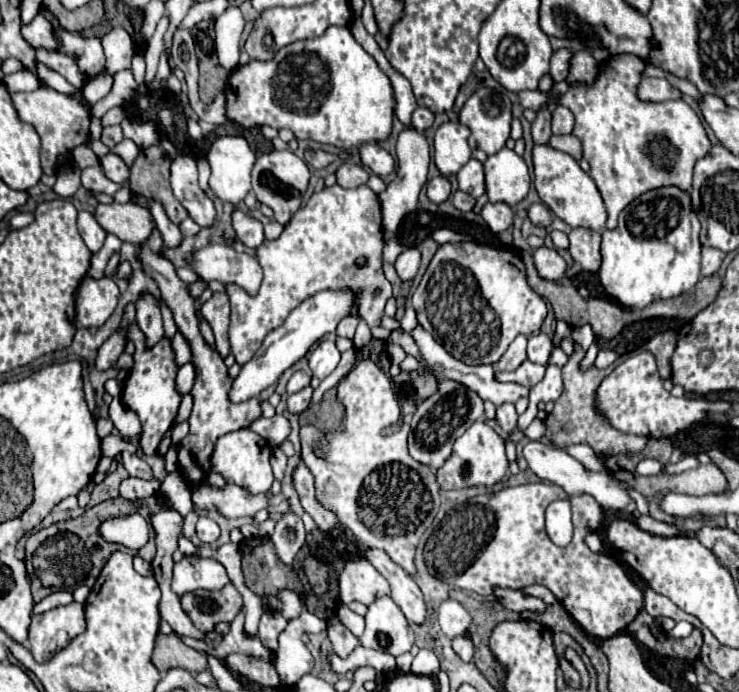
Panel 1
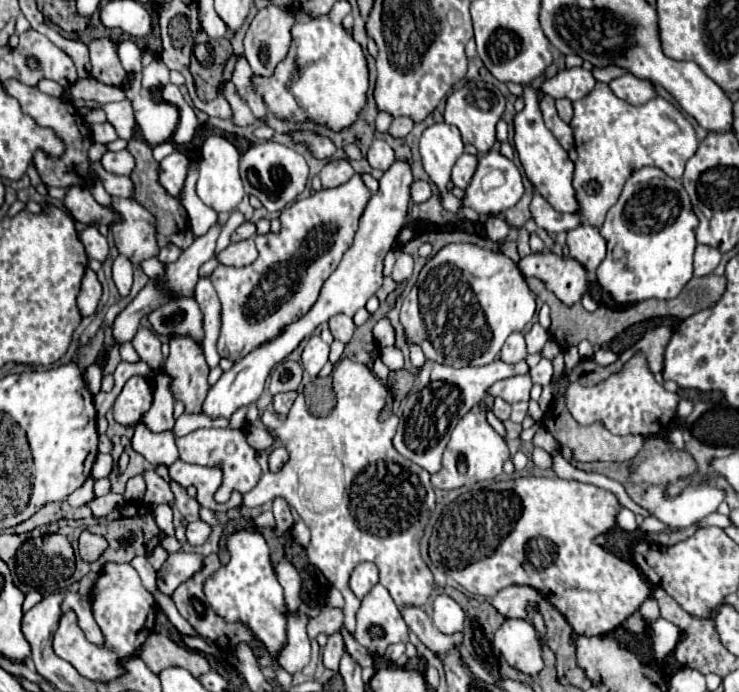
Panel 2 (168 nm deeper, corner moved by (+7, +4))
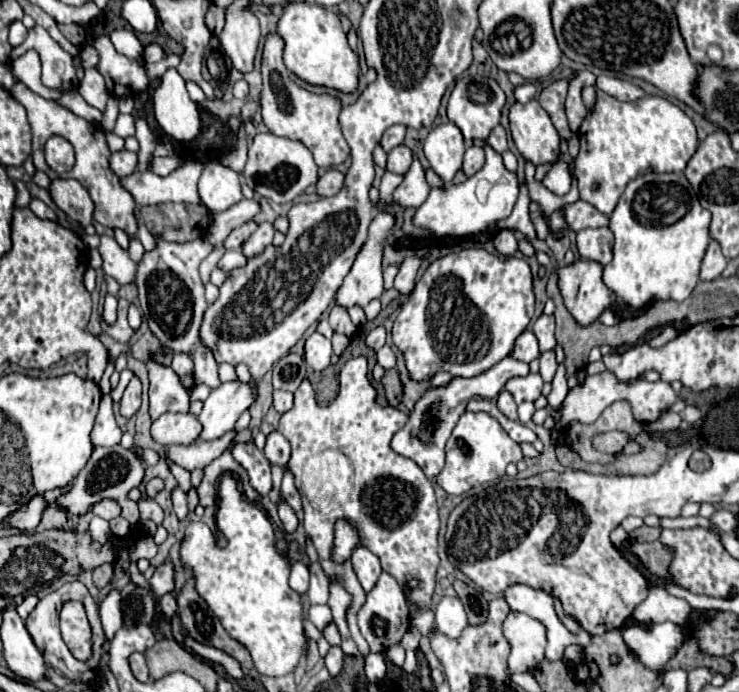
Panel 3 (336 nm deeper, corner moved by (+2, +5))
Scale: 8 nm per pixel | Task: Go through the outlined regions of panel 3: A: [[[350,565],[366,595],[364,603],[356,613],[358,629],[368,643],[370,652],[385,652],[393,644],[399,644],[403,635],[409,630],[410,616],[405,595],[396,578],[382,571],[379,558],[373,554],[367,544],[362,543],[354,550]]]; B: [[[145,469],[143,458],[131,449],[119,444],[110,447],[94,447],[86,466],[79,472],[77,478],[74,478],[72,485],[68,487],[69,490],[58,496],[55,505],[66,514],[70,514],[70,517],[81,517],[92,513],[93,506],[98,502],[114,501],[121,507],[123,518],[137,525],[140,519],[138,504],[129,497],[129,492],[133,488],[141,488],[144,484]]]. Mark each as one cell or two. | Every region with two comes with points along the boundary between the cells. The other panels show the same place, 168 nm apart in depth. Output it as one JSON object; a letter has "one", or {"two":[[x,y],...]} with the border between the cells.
{"A":{"two":[[382,571],[378,575],[373,587],[365,594]]},"B":"one"}

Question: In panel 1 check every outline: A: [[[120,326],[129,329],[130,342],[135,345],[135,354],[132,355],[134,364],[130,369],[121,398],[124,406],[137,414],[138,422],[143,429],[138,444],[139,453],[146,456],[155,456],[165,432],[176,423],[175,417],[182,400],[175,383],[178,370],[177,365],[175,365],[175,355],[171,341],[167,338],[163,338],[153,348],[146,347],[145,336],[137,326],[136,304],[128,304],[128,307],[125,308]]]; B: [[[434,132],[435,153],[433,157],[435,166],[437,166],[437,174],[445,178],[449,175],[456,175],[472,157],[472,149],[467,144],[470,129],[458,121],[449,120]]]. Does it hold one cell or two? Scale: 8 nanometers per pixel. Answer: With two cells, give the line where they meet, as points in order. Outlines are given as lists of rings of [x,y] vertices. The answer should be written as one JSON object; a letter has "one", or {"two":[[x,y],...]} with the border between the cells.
{"A":"one","B":"one"}

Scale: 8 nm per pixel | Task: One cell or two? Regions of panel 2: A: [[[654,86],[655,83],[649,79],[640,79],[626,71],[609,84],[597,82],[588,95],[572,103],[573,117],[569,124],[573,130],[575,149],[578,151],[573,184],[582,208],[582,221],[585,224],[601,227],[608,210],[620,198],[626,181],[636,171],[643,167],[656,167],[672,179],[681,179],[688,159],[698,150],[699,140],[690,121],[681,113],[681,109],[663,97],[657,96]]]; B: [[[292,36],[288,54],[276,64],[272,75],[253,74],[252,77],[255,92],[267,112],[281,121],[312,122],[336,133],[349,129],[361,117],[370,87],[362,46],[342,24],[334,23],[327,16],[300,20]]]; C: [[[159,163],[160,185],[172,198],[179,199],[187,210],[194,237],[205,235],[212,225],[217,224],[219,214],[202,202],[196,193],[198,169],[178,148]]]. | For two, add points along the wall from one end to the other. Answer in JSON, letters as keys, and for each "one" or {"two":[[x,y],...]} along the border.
{"A":{"two":[[609,84],[609,88],[617,96],[631,104],[640,105],[657,96]]},"B":"one","C":{"two":[[192,163],[188,168],[180,199]]}}

